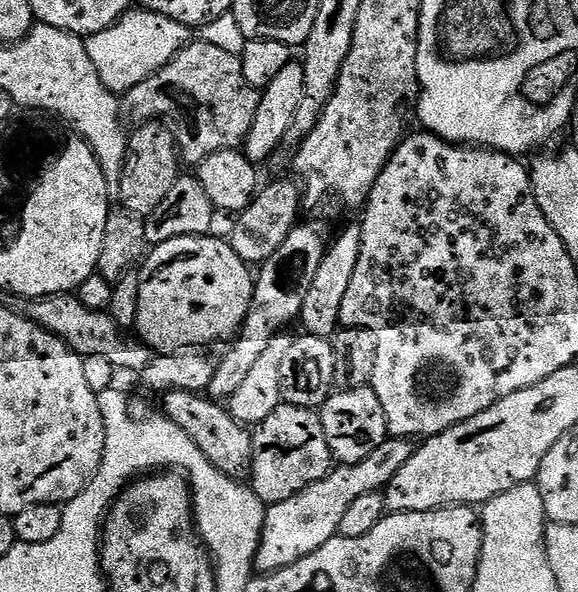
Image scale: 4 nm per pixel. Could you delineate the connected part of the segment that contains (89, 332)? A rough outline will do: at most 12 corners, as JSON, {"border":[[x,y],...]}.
{"border":[[79,294],[29,299],[23,314],[83,357],[143,373],[153,348],[127,339]]}

